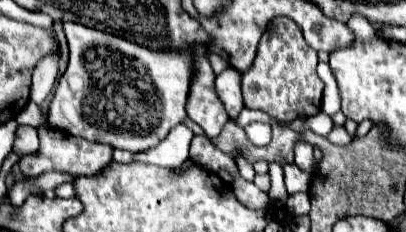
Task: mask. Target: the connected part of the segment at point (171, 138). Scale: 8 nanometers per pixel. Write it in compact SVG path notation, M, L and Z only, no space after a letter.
M177 124L165 138L167 142L161 142L159 146L137 154L135 160L145 162L145 164L155 164L161 168L177 168L181 166L181 162L189 158L189 146L191 146L193 136L195 134L189 126Z

